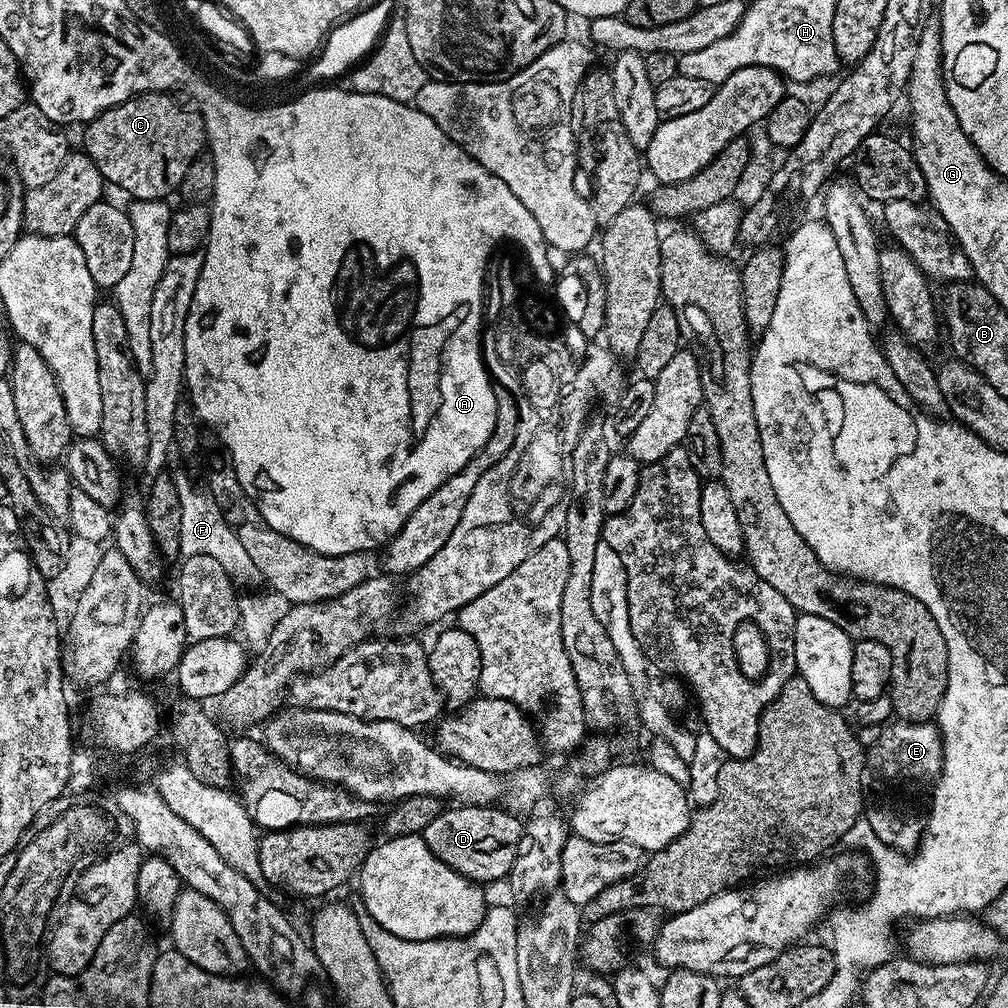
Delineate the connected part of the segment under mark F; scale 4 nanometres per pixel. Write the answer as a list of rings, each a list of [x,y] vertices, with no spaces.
[[[184,472],[175,473],[173,480],[175,482],[175,489],[178,490],[179,505],[182,513],[181,541],[179,543],[181,555],[185,557],[193,556],[194,554],[207,554],[210,558],[215,558],[221,563],[222,568],[226,574],[229,574],[233,584],[242,588],[243,586],[252,586],[248,588],[257,587],[254,585],[257,583],[260,584],[263,581],[262,574],[244,549],[234,529],[226,522],[224,516],[222,516],[222,512],[220,512],[219,507],[207,487],[203,485],[196,486],[195,482]]]

